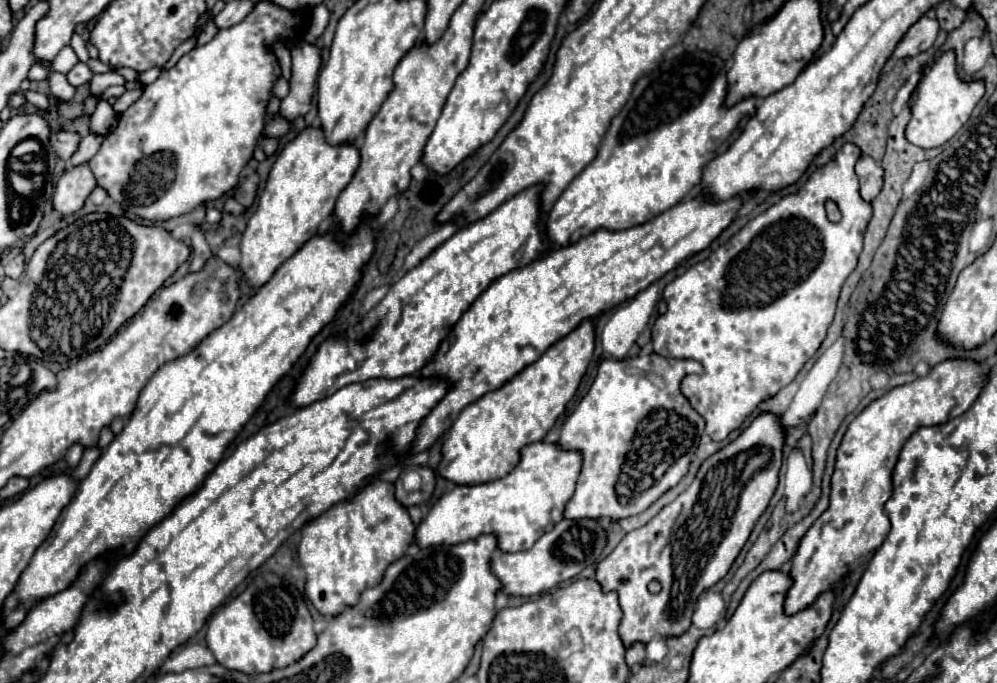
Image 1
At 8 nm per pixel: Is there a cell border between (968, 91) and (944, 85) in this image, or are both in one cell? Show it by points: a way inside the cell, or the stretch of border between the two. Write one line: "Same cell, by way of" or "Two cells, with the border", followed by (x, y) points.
Same cell, by way of (956, 93)

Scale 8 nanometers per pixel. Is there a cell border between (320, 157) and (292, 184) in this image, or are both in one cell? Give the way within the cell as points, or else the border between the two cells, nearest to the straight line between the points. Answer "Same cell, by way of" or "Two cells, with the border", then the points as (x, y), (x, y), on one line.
Same cell, by way of (320, 160), (308, 180)

